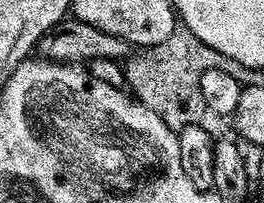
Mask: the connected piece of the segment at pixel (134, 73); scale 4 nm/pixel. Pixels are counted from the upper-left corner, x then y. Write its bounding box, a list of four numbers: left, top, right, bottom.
[128,30,223,133]

